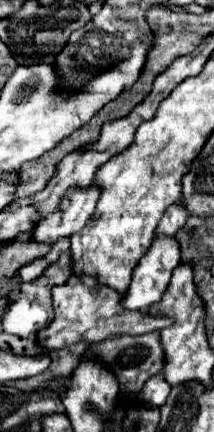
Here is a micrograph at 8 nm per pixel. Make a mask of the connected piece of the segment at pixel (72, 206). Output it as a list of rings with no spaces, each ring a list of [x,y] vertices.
[[[71,189],[61,203],[61,211],[41,219],[33,229],[33,239],[39,243],[55,243],[61,237],[71,237],[79,233],[83,225],[91,219],[95,203],[99,199],[99,189]]]

